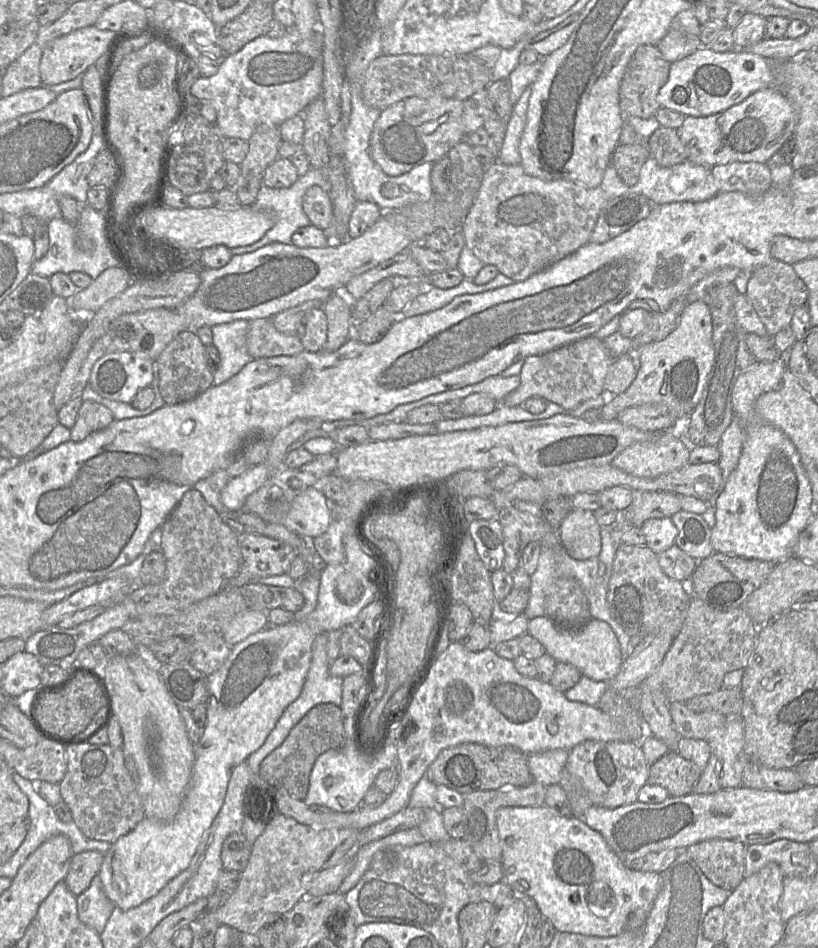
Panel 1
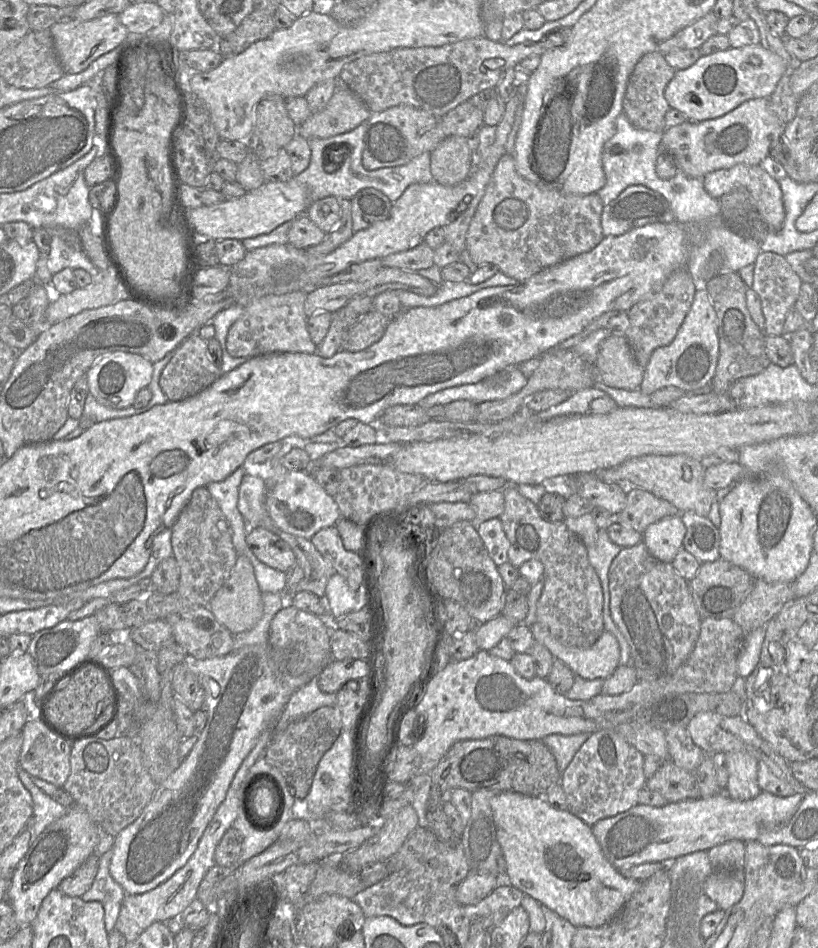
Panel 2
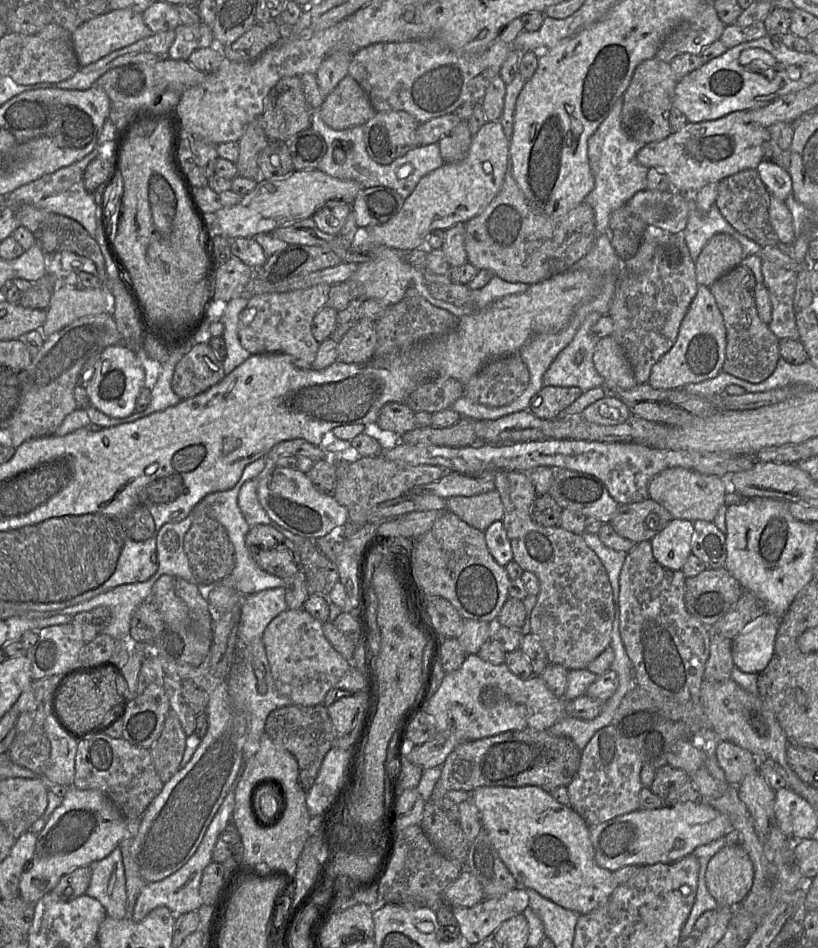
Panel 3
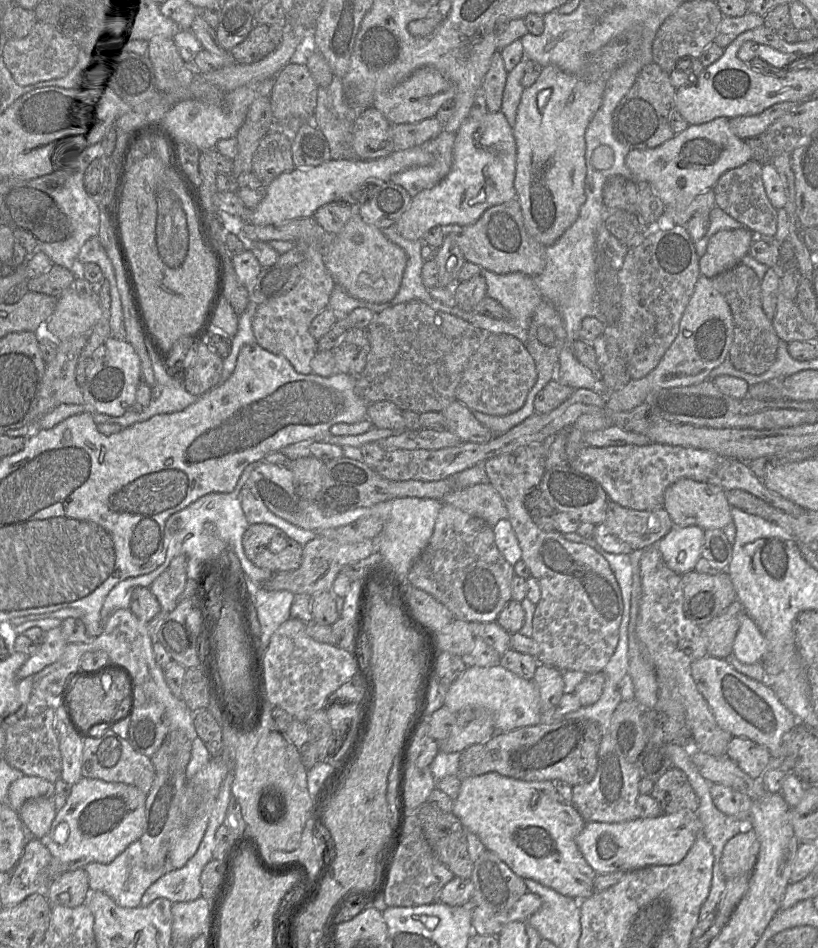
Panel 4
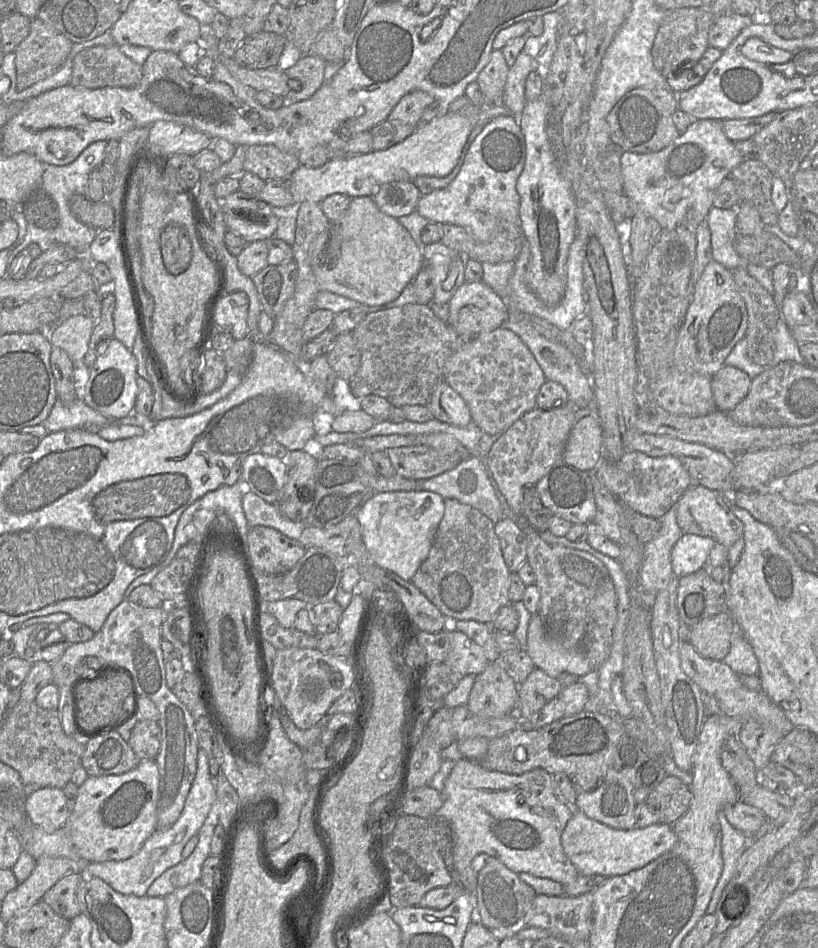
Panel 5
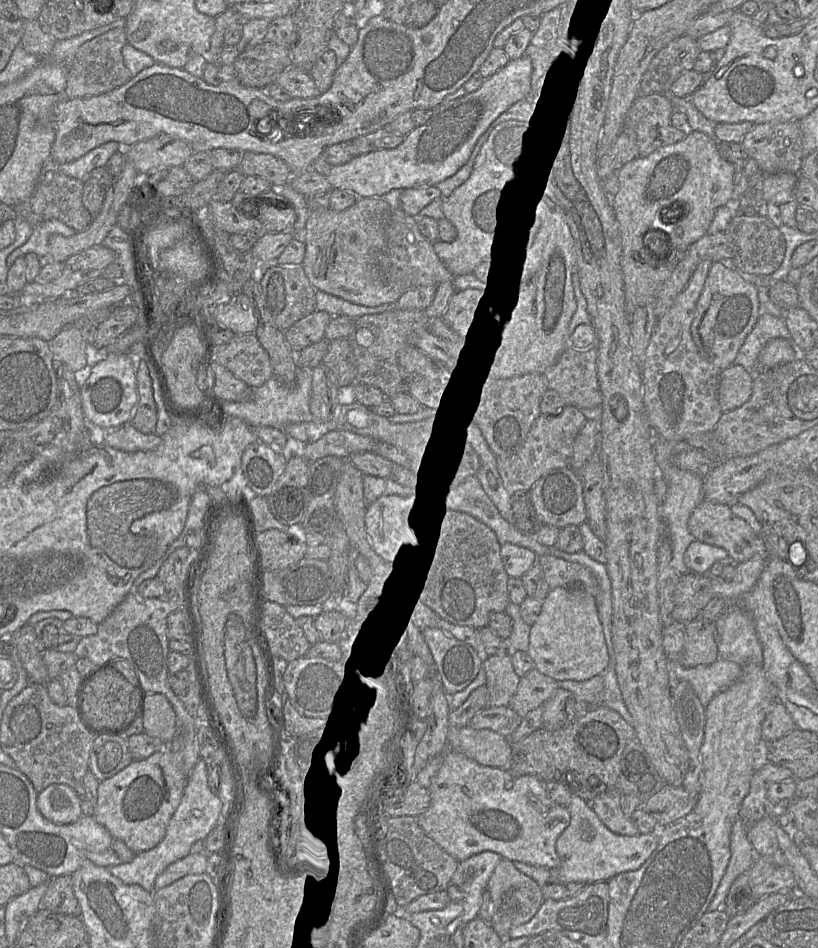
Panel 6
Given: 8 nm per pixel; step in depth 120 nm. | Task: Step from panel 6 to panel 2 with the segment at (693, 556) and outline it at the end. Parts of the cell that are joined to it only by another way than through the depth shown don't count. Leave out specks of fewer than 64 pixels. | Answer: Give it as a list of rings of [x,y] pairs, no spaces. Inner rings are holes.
[[[677,514],[649,525],[643,532],[643,542],[655,559],[672,563],[682,549],[685,533],[685,525]]]

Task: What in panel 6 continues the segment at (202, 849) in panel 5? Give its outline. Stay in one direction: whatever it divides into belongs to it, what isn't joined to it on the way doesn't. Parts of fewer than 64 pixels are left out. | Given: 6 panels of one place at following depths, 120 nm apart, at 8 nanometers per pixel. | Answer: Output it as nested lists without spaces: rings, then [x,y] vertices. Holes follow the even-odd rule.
[[[207,849],[200,853],[189,854],[170,864],[154,882],[155,890],[160,890],[186,875],[206,873],[207,860],[211,853]]]

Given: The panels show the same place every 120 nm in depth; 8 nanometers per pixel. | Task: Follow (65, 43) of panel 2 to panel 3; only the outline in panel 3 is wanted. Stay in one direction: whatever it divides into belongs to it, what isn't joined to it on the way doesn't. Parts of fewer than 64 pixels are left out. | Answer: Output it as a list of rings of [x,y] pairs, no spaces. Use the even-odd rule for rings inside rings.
[[[130,9],[108,11],[81,24],[72,32],[74,51],[80,67],[98,61],[107,54],[155,33],[144,23],[142,14]]]

